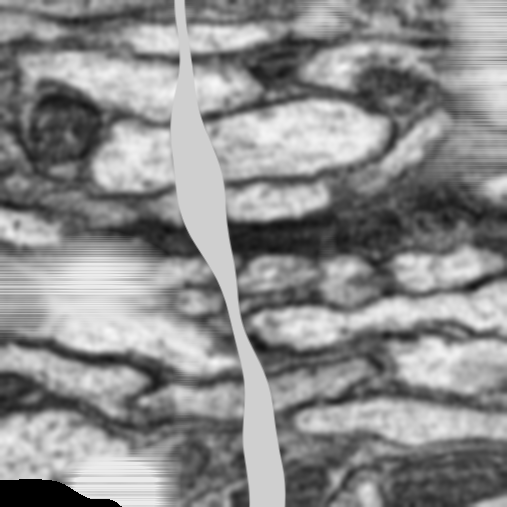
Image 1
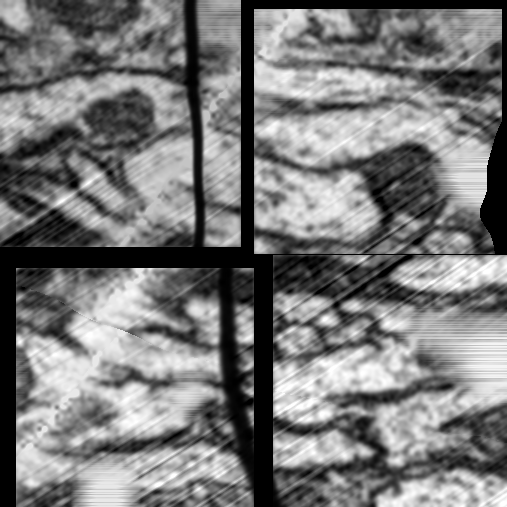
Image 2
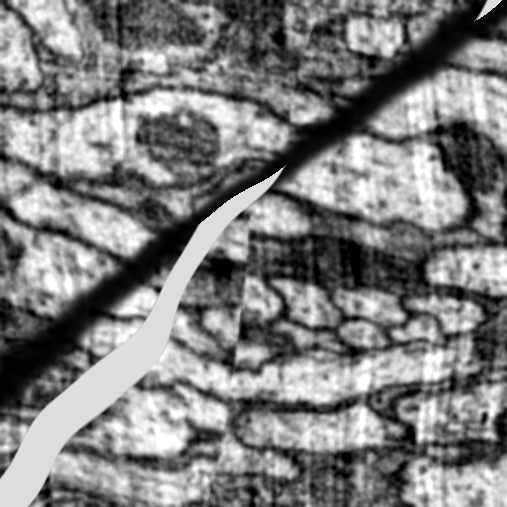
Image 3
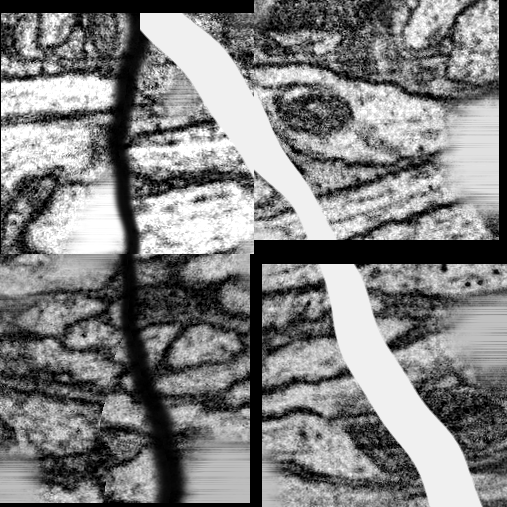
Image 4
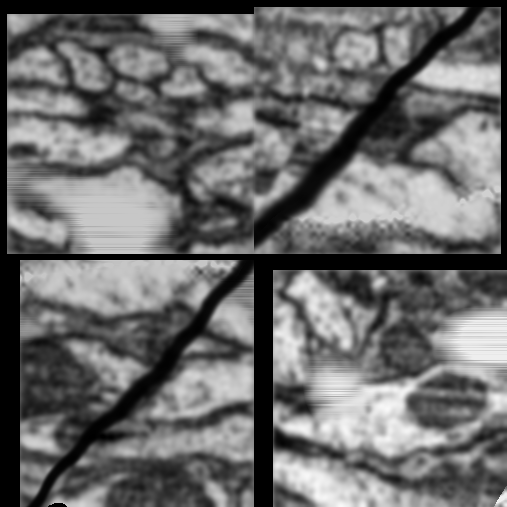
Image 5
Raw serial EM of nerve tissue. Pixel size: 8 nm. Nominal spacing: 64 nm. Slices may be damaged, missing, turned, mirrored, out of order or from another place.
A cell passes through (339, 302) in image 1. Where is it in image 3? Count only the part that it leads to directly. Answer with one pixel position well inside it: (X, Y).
(253, 302)

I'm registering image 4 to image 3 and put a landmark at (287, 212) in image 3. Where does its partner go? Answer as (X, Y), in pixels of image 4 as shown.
(173, 266)

